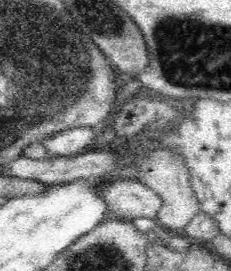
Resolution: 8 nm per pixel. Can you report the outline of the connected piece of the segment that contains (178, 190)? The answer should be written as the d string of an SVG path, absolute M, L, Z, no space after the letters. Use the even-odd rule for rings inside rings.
M157 148L146 154L139 154L134 160L138 164L138 182L151 188L162 200L162 207L155 216L158 228L165 228L172 233L179 233L189 224L196 214L199 214L201 207L197 201L195 191L191 189L191 175L185 167L183 155L171 149Z

